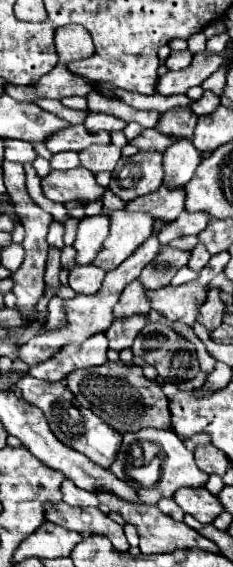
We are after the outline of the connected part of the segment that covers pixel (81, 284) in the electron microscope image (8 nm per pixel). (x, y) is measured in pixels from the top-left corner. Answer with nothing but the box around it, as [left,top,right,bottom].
[68,265,104,295]

